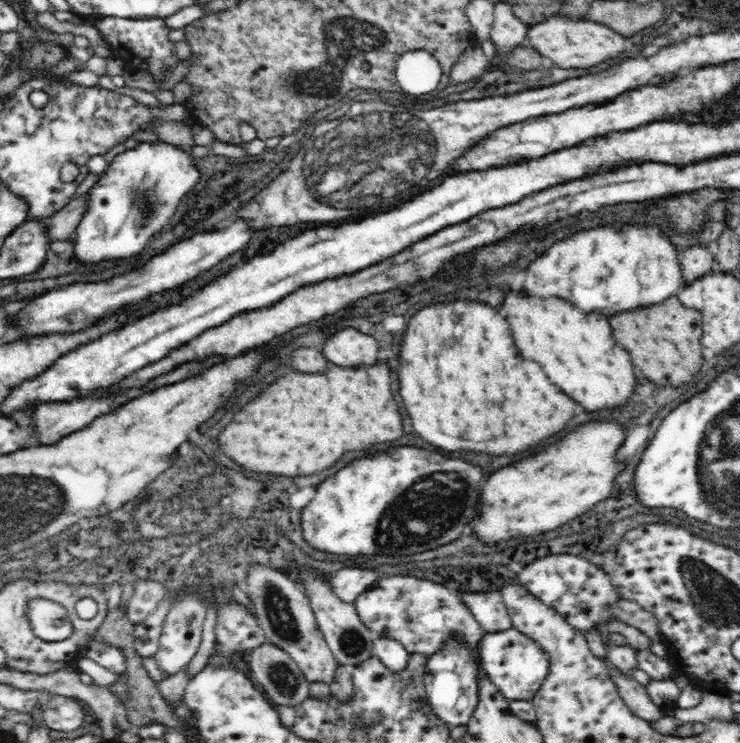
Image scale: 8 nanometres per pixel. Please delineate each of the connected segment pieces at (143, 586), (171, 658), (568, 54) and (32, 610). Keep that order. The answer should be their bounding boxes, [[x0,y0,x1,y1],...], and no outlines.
[[126,580,166,625],[154,594,207,677],[526,17,627,68],[28,598,73,641]]

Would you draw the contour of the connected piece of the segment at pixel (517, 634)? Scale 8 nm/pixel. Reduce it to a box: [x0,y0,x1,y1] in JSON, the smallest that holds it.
[477,626,549,701]

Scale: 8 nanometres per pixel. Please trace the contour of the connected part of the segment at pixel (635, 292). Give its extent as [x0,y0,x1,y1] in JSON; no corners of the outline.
[522,226,684,316]

